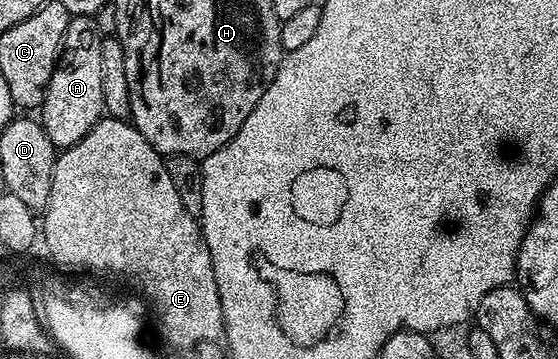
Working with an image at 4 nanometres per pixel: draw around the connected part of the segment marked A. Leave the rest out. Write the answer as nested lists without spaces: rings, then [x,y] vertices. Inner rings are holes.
[[[71,16],[68,31],[62,40],[64,56],[48,83],[46,98],[40,110],[44,131],[59,150],[80,143],[80,139],[84,139],[84,135],[88,135],[88,131],[92,131],[92,127],[104,116],[104,71],[100,71],[103,36],[93,17]]]

